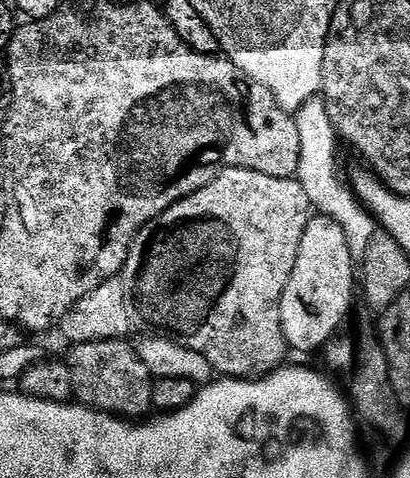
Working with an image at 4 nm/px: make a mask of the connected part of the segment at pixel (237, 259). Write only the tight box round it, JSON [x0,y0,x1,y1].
[143,170,310,380]

